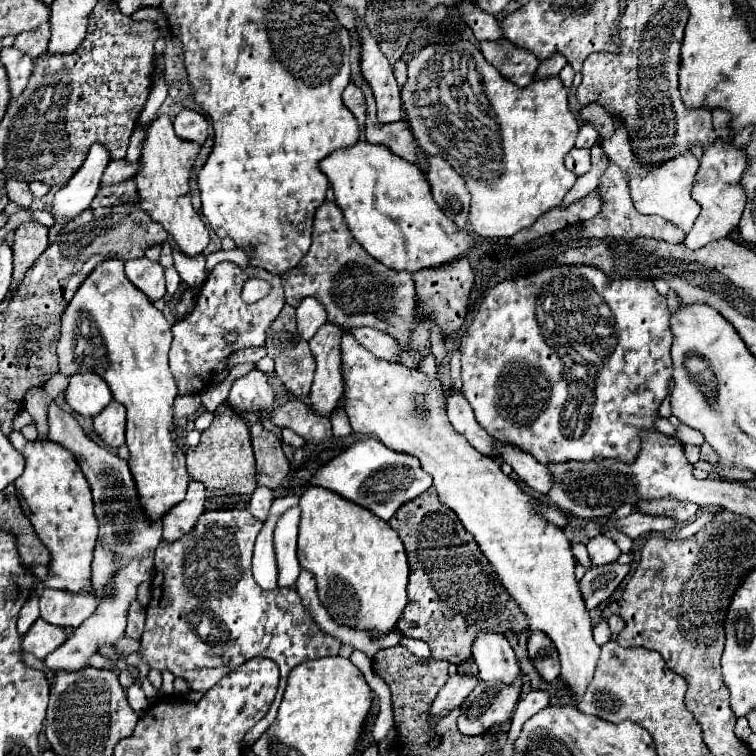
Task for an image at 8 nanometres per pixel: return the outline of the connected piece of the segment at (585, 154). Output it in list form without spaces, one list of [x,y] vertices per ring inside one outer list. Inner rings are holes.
[[[572,148],[568,154],[566,154],[566,160],[564,160],[566,168],[572,170],[576,176],[582,176],[588,172],[590,168],[590,152],[584,150],[584,148]]]

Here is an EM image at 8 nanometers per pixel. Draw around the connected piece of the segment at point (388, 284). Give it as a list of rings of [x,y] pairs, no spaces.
[[[324,202],[314,216],[314,232],[312,232],[312,246],[310,252],[302,258],[302,262],[286,272],[282,276],[282,286],[286,290],[286,302],[290,306],[298,306],[304,298],[312,296],[320,300],[328,310],[328,320],[334,324],[342,324],[344,328],[356,328],[356,326],[372,326],[378,328],[392,338],[398,340],[402,348],[408,346],[412,338],[412,330],[420,324],[416,318],[416,292],[414,292],[414,280],[410,272],[396,272],[386,268],[384,264],[376,262],[368,252],[354,240],[352,232],[348,230],[348,224],[342,218],[340,208],[334,202]]]

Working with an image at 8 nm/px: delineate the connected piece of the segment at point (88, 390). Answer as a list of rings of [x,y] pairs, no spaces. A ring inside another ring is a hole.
[[[82,372],[70,378],[66,388],[66,402],[80,416],[94,418],[112,402],[112,392],[98,374]]]

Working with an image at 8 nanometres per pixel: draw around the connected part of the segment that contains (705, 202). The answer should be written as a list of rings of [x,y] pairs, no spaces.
[[[716,140],[710,148],[704,150],[704,156],[700,160],[700,170],[696,174],[696,184],[692,188],[692,196],[702,206],[702,212],[684,240],[686,248],[692,248],[692,250],[702,248],[708,242],[726,238],[730,232],[738,228],[738,222],[746,204],[744,188],[740,184],[744,168],[746,168],[746,152],[738,150],[734,144],[724,144],[722,140]]]

